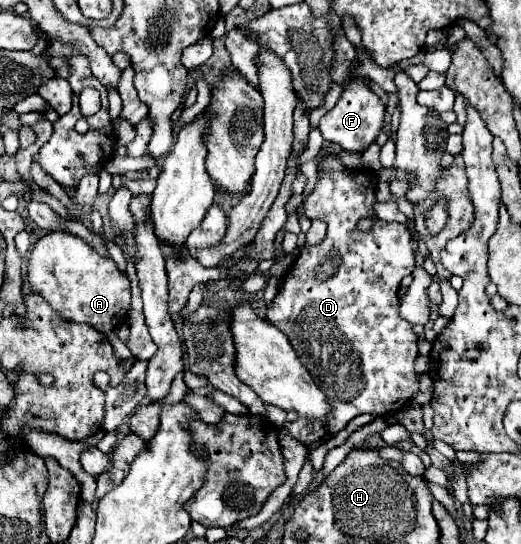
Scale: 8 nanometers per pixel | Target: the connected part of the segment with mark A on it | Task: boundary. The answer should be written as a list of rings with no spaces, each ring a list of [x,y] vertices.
[[[64,231],[44,235],[32,249],[26,279],[32,291],[42,295],[62,319],[92,325],[100,333],[114,331],[128,315],[130,279],[112,259],[98,255],[76,235]]]

